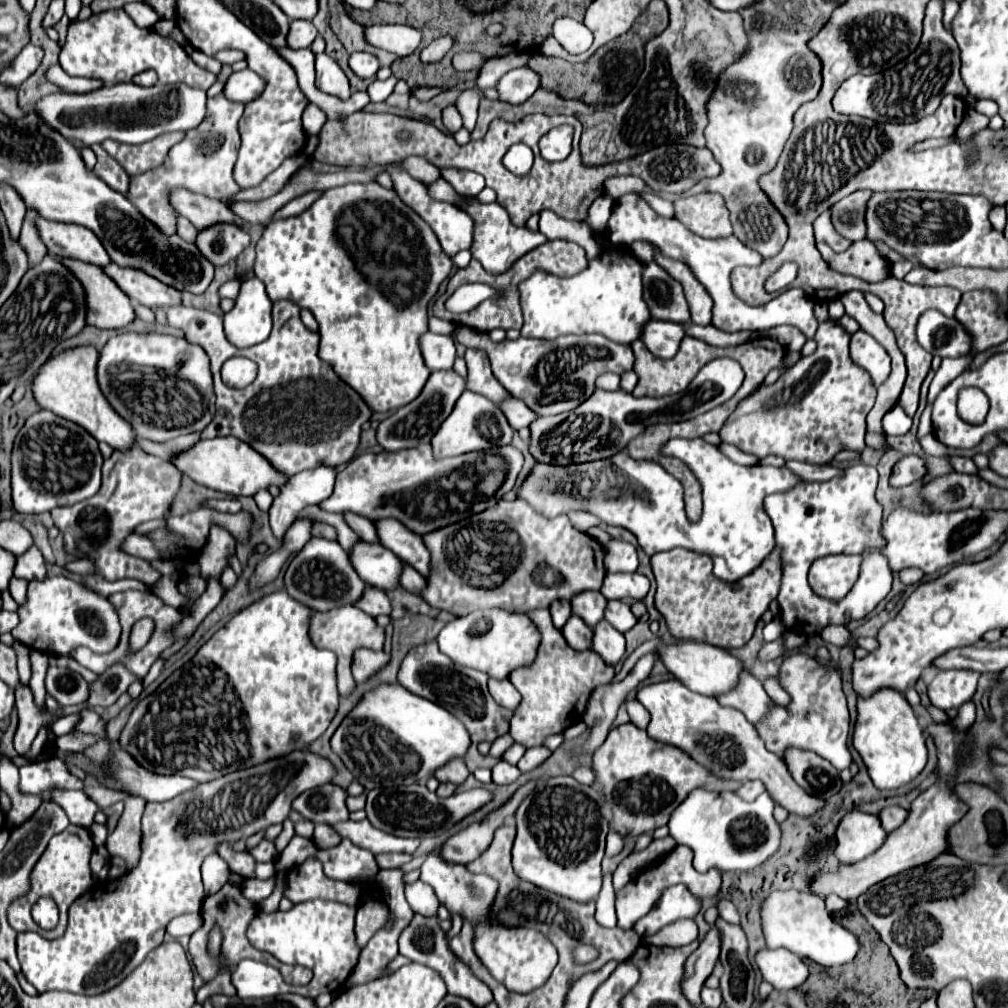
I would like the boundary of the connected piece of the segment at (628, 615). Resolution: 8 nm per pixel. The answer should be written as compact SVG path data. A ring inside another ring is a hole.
M608 601L608 607L606 607L606 613L604 613L604 619L616 627L620 633L626 633L630 631L634 625L636 625L636 615L632 613L630 605L622 603L622 601Z

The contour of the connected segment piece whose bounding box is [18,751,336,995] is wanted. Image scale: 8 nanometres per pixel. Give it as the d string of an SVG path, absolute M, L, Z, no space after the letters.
M292 751L278 759L234 771L218 781L202 783L198 785L198 791L190 791L190 795L180 795L166 803L148 803L142 817L144 835L140 865L118 881L96 881L86 895L78 897L70 905L68 929L60 939L48 941L32 931L18 933L18 959L24 977L38 989L38 993L68 991L76 995L100 995L114 989L162 943L170 919L202 909L206 893L200 879L200 865L206 855L214 853L214 843L218 843L218 839L230 839L230 843L234 843L238 839L248 839L274 823L284 823L292 801L302 791L332 783L334 777L336 767L330 759L312 751Z

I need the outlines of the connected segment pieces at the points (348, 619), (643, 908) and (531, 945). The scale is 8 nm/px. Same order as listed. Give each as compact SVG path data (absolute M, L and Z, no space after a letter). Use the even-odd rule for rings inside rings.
M342 607L342 611L326 611L326 615L322 615L320 611L314 613L314 617L310 621L310 635L312 635L314 645L330 649L338 657L338 669L336 671L338 671L338 693L340 693L340 697L348 697L356 689L356 683L352 679L352 659L354 659L356 649L366 647L366 649L382 651L384 639L386 639L384 629L374 621L374 617L366 615L358 607Z
M678 845L674 851L670 851L656 869L648 869L648 871L640 871L636 873L636 877L616 895L616 915L618 915L618 927L620 929L632 929L632 925L644 917L650 907L656 903L658 895L662 893L662 889L666 889L668 885L676 885L682 883L686 887L690 887L690 891L694 891L694 895L698 895L700 899L704 897L714 897L720 889L720 873L718 871L708 871L708 873L698 873L692 867L692 851L690 847Z
M484 923L484 927L478 929L474 947L478 949L478 957L482 963L486 963L488 971L510 991L518 993L528 993L536 987L542 987L550 979L558 959L554 945L540 931L532 929L504 929Z

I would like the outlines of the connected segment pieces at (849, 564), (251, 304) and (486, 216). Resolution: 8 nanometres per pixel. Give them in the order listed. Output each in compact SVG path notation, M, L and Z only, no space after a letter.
M826 555L810 567L810 587L824 599L840 601L854 587L862 555Z
M256 277L242 281L236 305L224 315L224 331L228 341L238 349L268 339L272 331L272 301L264 291L262 281Z
M470 199L470 203L462 209L466 209L466 213L476 219L476 233L474 233L474 243L470 251L472 251L472 257L478 259L488 273L504 273L516 259L520 259L528 251L548 241L540 231L532 233L526 227L516 227L510 221L510 215L498 203L482 205L476 199Z

